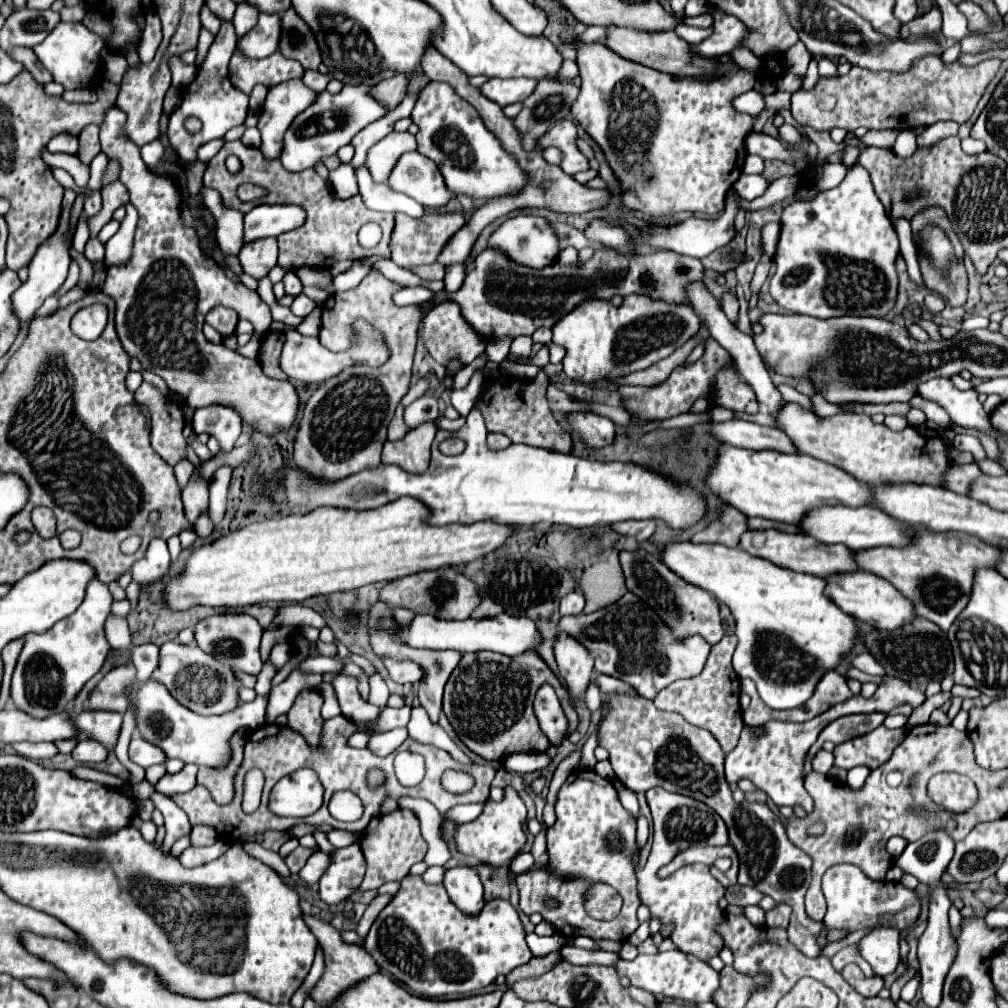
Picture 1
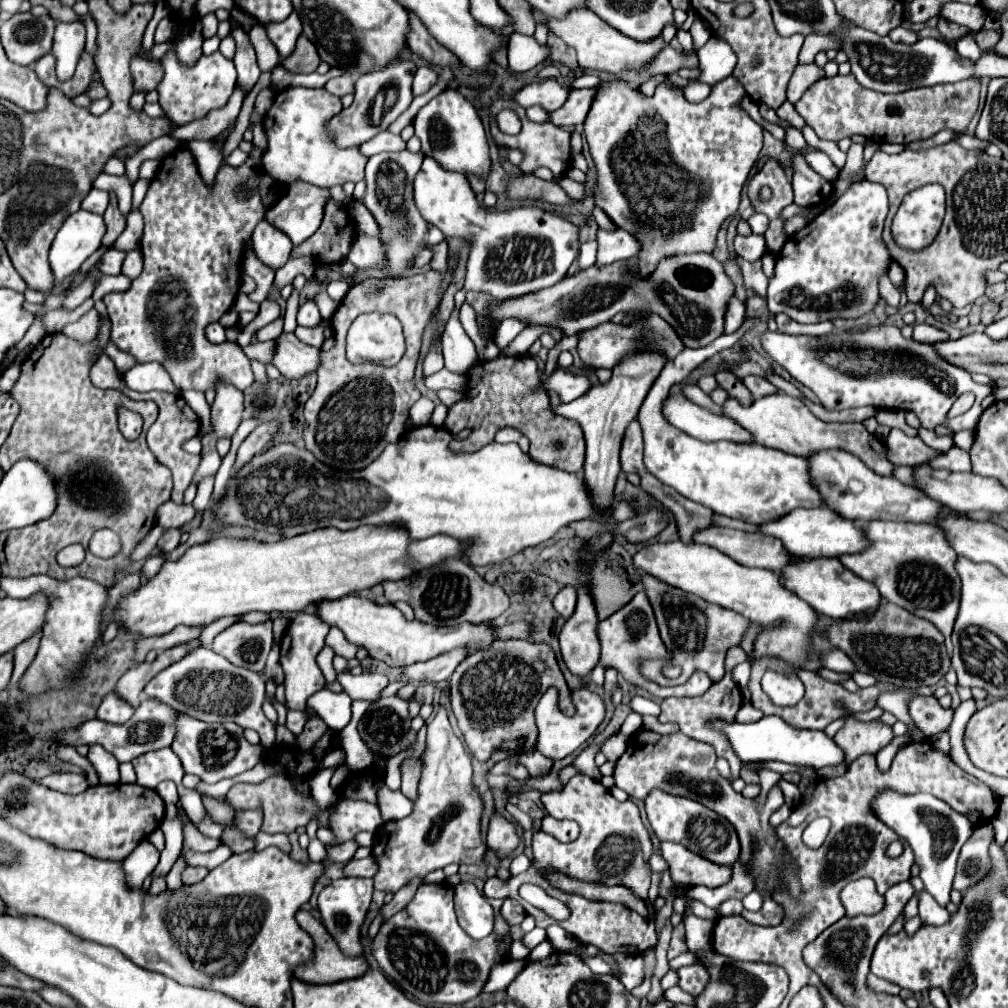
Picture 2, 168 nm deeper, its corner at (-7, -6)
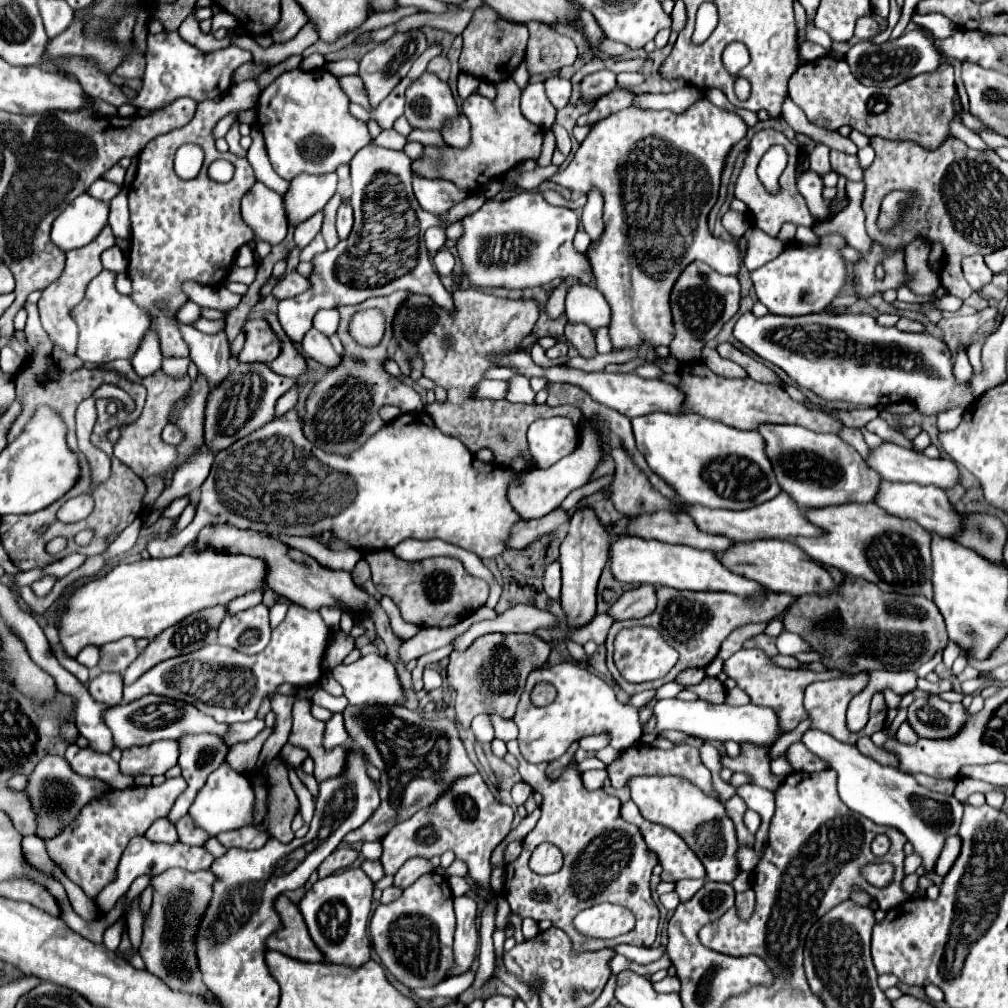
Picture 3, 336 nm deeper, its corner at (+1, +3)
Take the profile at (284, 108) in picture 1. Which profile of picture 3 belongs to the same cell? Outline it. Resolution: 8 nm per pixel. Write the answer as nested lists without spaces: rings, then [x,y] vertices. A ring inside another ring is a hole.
[[[324,67],[316,71],[302,71],[302,69],[288,71],[260,93],[256,101],[256,121],[266,139],[266,151],[268,151],[270,163],[282,179],[290,181],[302,171],[312,175],[334,173],[340,165],[350,165],[352,157],[372,141],[368,133],[368,125],[350,115],[348,103],[350,99],[338,87],[336,77]]]

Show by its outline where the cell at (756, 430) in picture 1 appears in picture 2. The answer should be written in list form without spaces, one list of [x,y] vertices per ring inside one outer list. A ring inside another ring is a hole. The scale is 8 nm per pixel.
[[[670,394],[662,402],[662,414],[672,426],[704,442],[716,442],[716,440],[754,442],[752,436],[748,436],[748,432],[736,426],[734,420],[728,420],[726,416],[718,416],[694,404],[682,394]]]

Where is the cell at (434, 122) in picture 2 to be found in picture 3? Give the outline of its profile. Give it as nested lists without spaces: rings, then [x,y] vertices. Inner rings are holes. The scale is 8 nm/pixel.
[[[424,73],[406,91],[404,117],[414,129],[442,131],[442,127],[460,115],[460,107],[448,83],[432,73]]]

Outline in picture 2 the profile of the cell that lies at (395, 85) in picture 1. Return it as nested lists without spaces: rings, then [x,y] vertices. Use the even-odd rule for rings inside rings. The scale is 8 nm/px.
[[[420,66],[418,72],[416,72],[416,76],[414,76],[414,86],[412,86],[414,96],[420,96],[420,94],[428,92],[436,84],[436,80],[438,80],[438,74],[436,74],[434,68]]]

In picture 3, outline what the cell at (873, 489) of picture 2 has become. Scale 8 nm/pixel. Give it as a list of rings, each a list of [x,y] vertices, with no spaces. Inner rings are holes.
[[[764,425],[758,433],[766,441],[766,453],[784,493],[802,509],[820,509],[842,503],[870,503],[880,485],[880,475],[868,471],[868,465],[854,447],[838,435],[814,433],[800,425]]]

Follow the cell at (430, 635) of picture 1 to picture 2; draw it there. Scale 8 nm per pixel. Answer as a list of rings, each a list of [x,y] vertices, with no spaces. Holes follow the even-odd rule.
[[[348,594],[342,600],[320,600],[316,604],[316,614],[330,626],[340,628],[352,644],[368,648],[372,658],[384,660],[388,666],[410,666],[460,646],[486,648],[494,642],[494,630],[490,626],[458,624],[456,628],[440,628],[440,626],[420,624],[418,620],[408,622],[396,606],[392,604],[382,606],[372,600],[360,598],[356,594]]]

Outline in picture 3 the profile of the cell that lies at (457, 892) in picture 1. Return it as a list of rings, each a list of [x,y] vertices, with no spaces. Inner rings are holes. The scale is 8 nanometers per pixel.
[[[468,895],[454,897],[456,935],[454,935],[454,967],[448,975],[460,975],[470,969],[478,947],[478,905]]]

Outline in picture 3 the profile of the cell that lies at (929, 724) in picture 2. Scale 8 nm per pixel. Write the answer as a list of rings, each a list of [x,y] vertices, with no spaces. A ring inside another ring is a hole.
[[[938,695],[918,697],[908,707],[908,723],[912,729],[926,739],[952,737],[964,725],[964,711],[980,711],[984,699],[980,695],[972,697],[972,705],[962,707],[962,703],[948,703]]]

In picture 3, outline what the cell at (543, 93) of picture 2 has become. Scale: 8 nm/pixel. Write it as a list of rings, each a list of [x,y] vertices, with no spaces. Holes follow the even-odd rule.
[[[554,75],[554,77],[550,77],[550,79],[544,81],[544,87],[546,87],[546,95],[548,95],[550,103],[556,109],[566,107],[568,99],[570,99],[570,93],[572,93],[572,87],[570,87],[568,79],[562,79],[562,77]]]

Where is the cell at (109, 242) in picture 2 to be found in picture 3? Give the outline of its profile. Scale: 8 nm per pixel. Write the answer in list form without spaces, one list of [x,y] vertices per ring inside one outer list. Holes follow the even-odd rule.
[[[106,225],[102,229],[102,233],[92,241],[88,243],[86,247],[80,247],[80,249],[72,249],[66,253],[66,267],[60,275],[60,279],[56,279],[56,283],[52,283],[50,287],[46,287],[42,291],[42,297],[38,301],[38,311],[40,311],[40,319],[42,319],[42,327],[46,329],[48,337],[52,341],[56,341],[58,345],[62,345],[66,351],[74,353],[76,351],[76,339],[78,339],[78,327],[74,323],[74,319],[70,317],[70,309],[80,303],[80,299],[84,297],[84,291],[88,287],[88,283],[104,269],[102,263],[100,263],[100,253],[110,249],[114,245],[114,235],[112,235],[112,229],[110,225]]]

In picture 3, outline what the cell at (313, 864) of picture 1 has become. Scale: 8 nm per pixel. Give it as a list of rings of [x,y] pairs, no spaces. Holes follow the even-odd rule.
[[[364,859],[362,863],[362,871],[372,879],[372,881],[380,881],[384,877],[384,871],[382,871],[382,863],[380,861],[370,861],[370,859]]]

